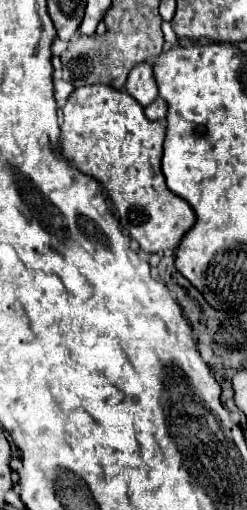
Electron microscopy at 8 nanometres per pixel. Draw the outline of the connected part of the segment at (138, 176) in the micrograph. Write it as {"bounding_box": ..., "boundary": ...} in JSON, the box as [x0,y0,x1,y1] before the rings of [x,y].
{"bounding_box":[60,84,196,254],"boundary":[[[104,84],[76,88],[62,112],[60,148],[64,156],[72,160],[72,166],[96,178],[108,190],[120,226],[148,254],[174,250],[194,226],[196,214],[186,200],[168,190],[160,170],[166,122],[148,120],[144,108],[128,92]]]}

